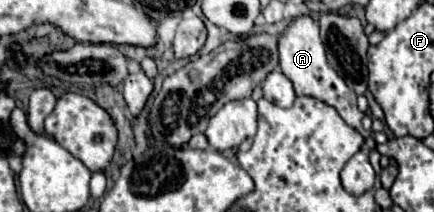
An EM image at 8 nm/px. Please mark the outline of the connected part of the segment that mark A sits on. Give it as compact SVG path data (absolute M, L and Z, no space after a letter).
M298 16L282 34L280 34L280 68L286 74L286 78L294 84L296 96L312 96L328 106L334 106L340 116L358 130L362 136L368 136L366 130L362 128L362 118L364 114L356 106L356 94L346 86L346 82L336 74L336 70L328 64L326 60L326 50L320 40L320 30L318 24L310 16Z

